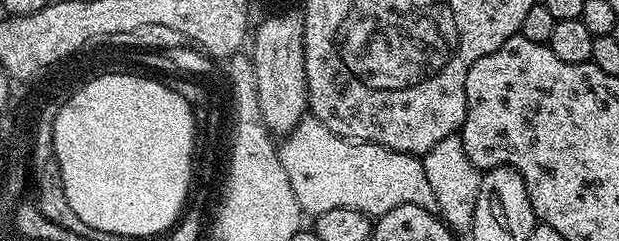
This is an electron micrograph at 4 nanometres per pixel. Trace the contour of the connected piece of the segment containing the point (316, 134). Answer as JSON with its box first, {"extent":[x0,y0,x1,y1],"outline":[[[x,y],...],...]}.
{"extent":[278,116,438,216],"outline":[[[310,116],[298,122],[291,133],[278,143],[278,147],[281,164],[285,164],[285,176],[289,176],[289,184],[293,184],[293,196],[297,196],[297,204],[304,215],[324,214],[329,212],[329,208],[357,208],[366,214],[378,216],[405,204],[438,211],[437,196],[433,196],[433,187],[429,185],[422,161],[416,155],[402,154],[372,142],[338,138],[329,128],[325,128],[325,124]]]}

